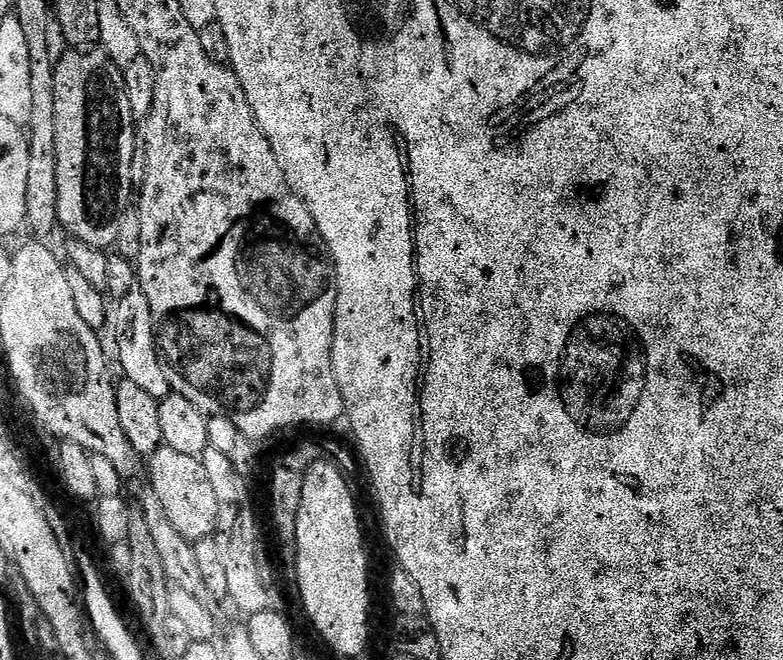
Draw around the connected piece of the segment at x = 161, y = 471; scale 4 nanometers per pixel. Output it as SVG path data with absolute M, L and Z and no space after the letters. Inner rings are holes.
M163 446L153 456L147 457L148 480L152 483L155 503L160 505L164 516L178 530L178 534L189 542L209 539L216 531L218 518L218 498L214 486L206 474L206 466L199 456L178 454Z

